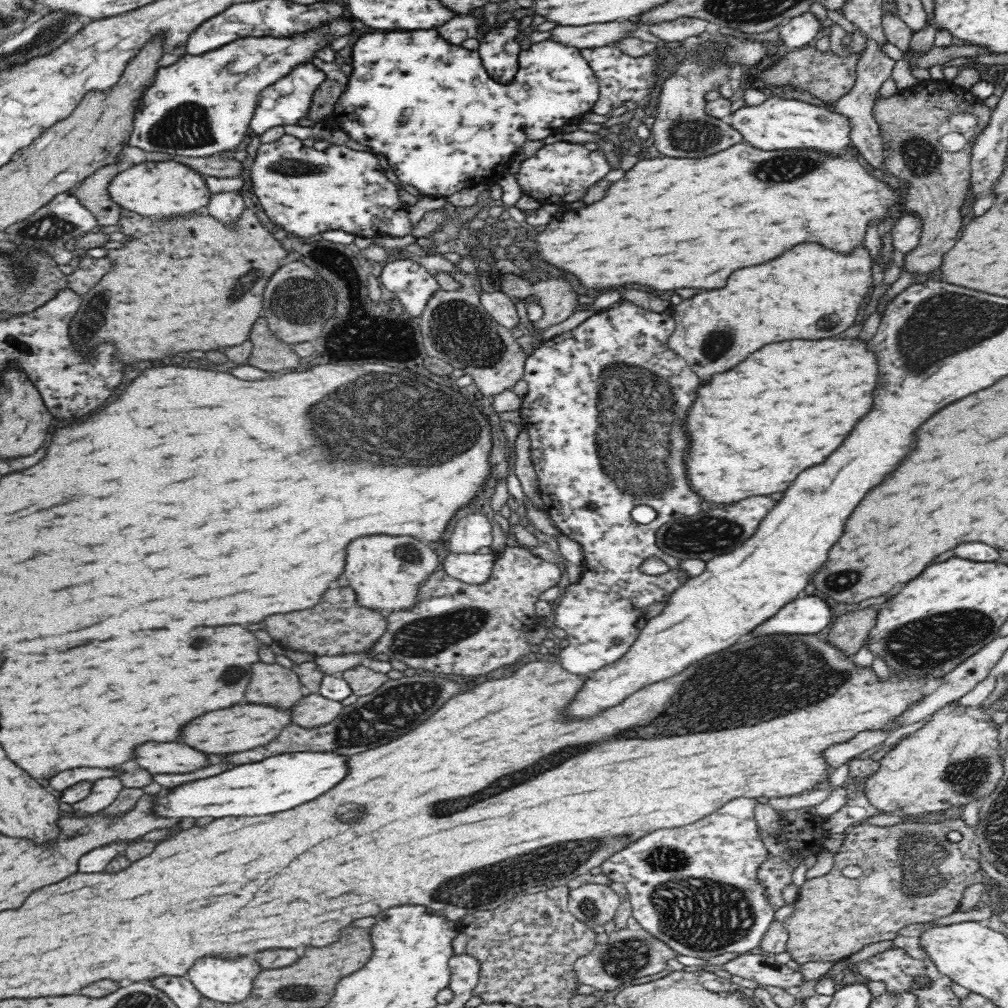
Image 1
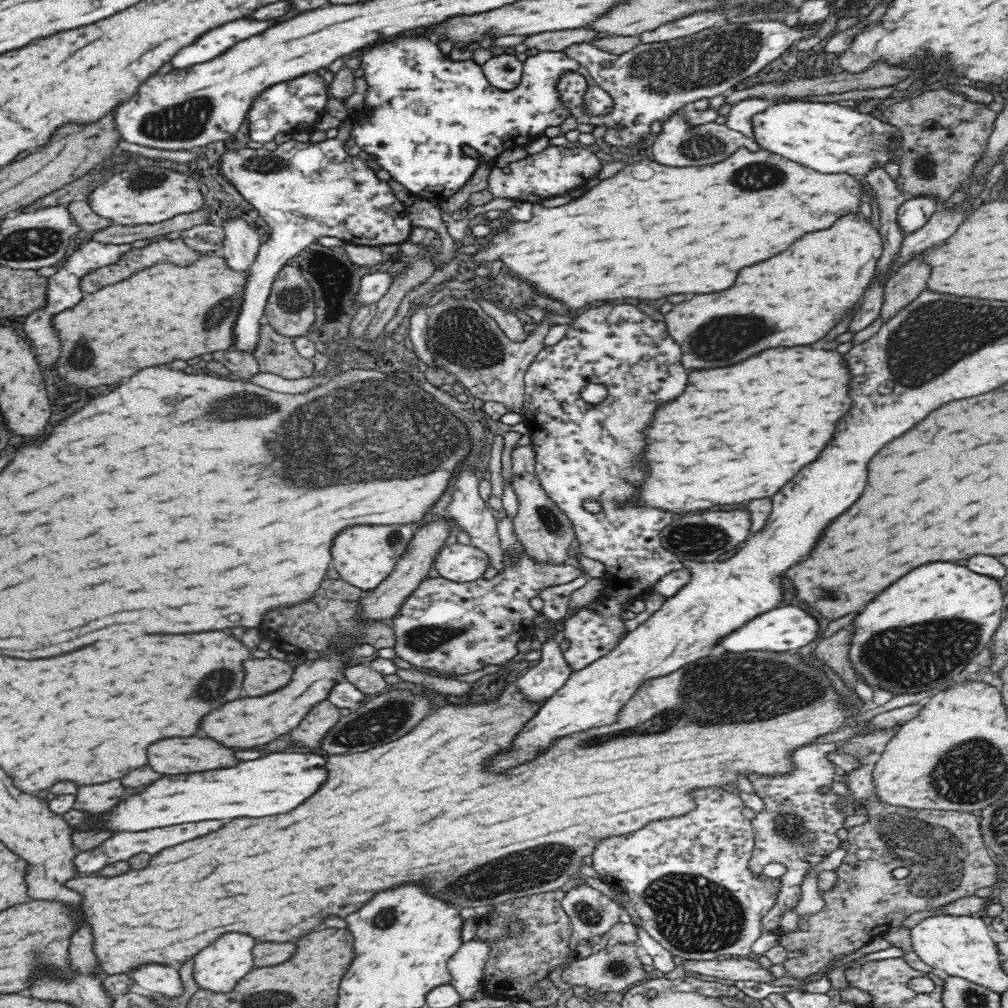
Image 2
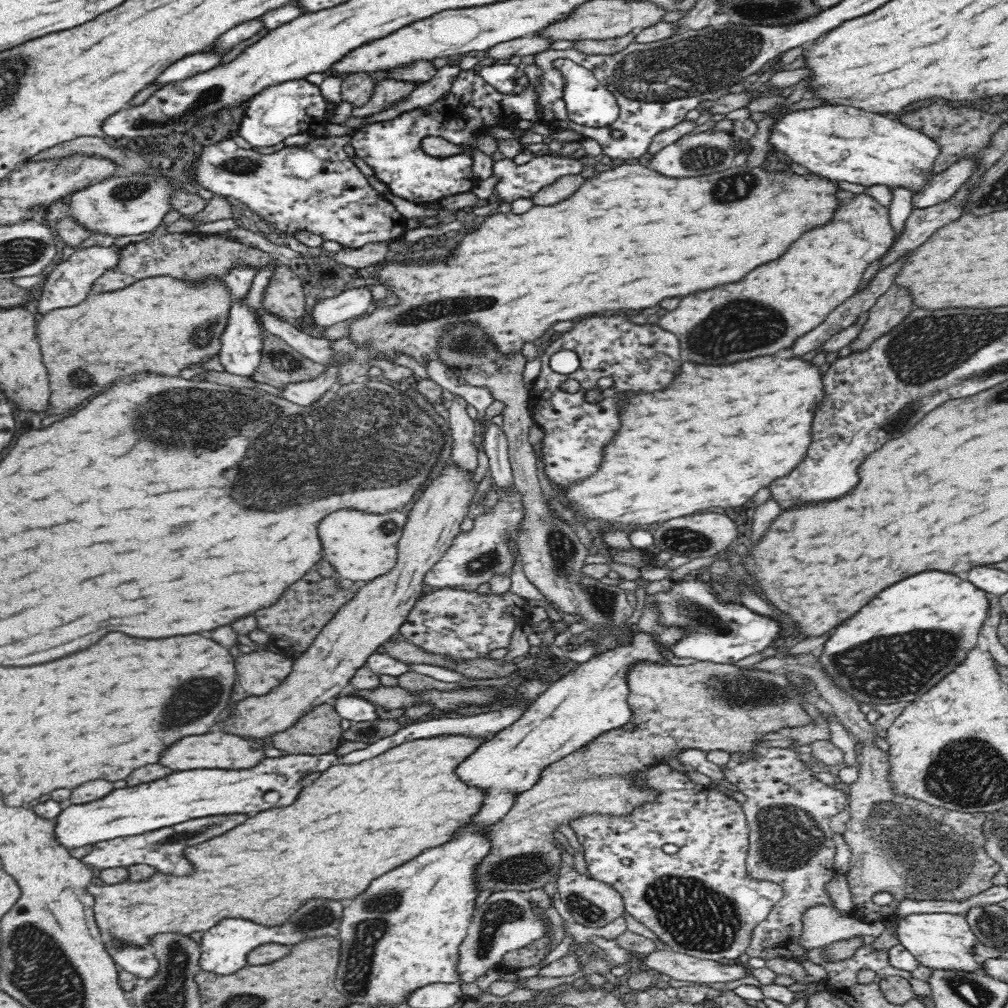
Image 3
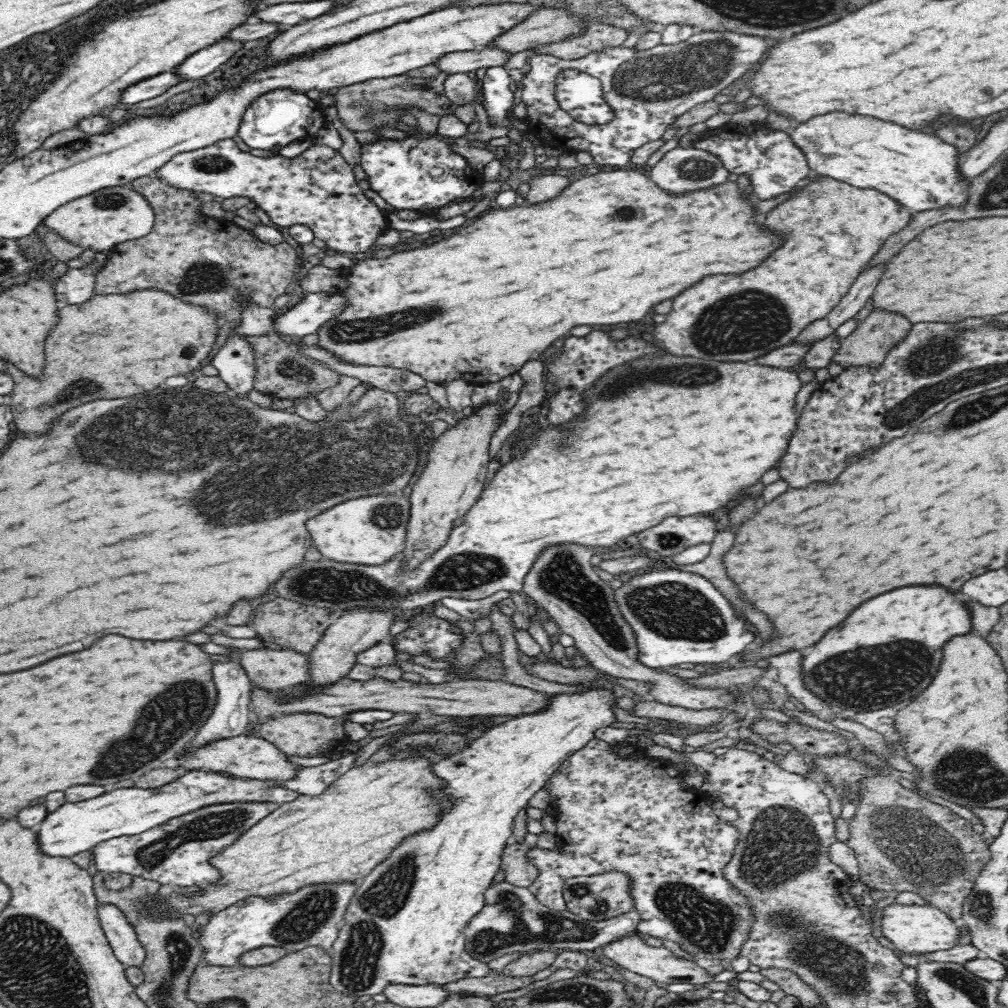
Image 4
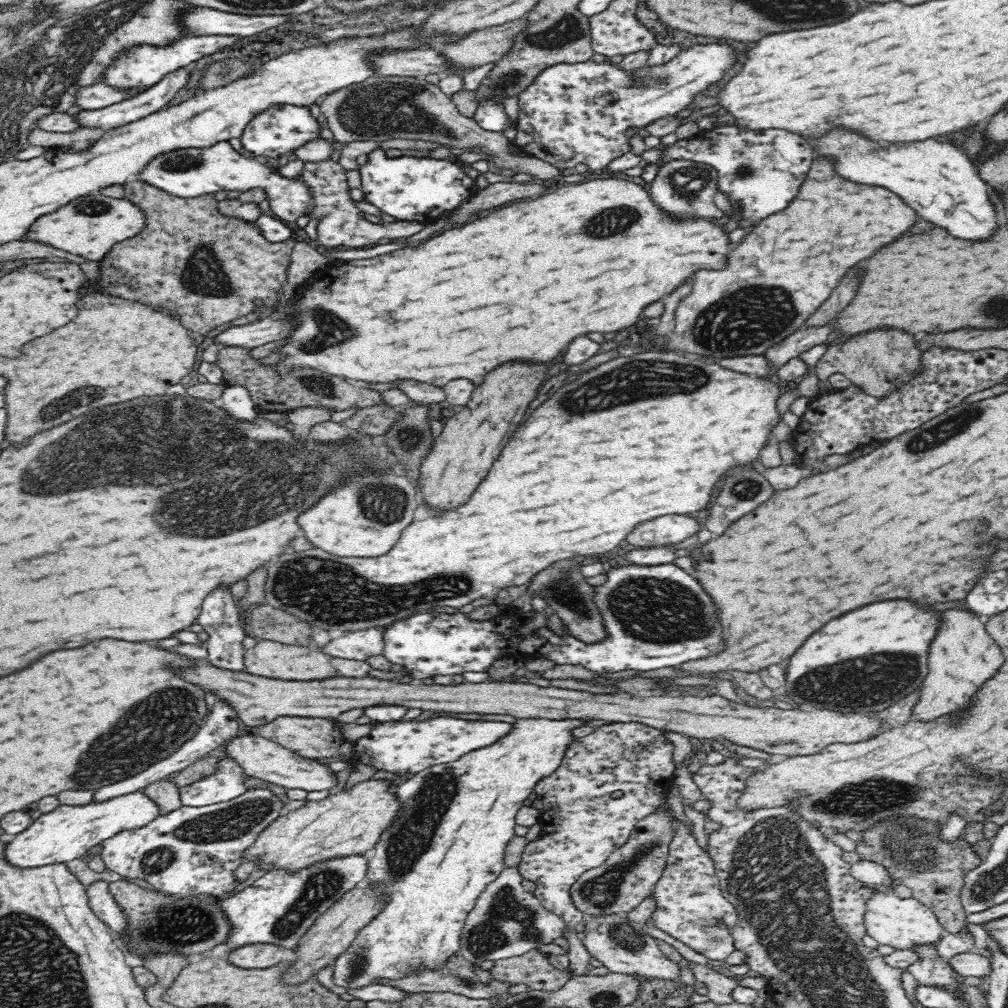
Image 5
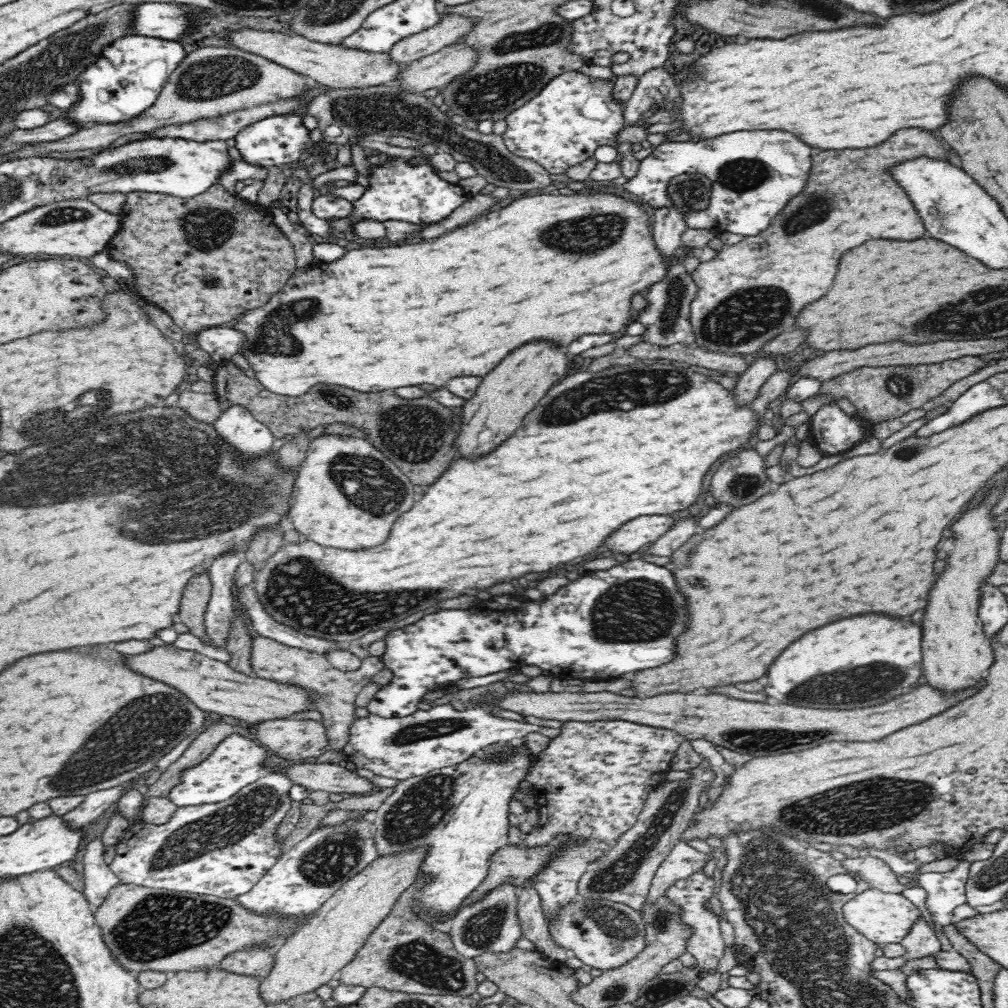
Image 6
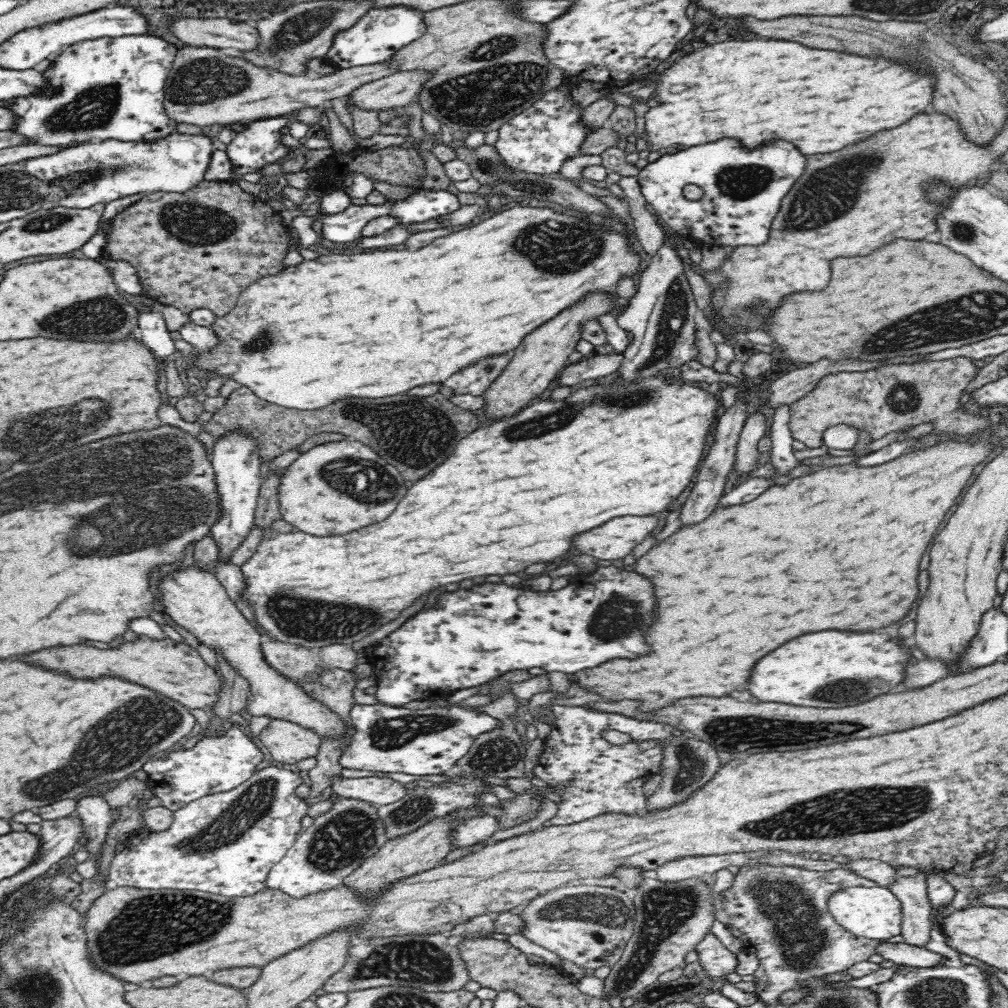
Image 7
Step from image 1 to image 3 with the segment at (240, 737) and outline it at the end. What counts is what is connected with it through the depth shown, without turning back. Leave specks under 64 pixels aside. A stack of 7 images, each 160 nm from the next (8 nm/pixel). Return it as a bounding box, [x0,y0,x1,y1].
[220,463,478,739]

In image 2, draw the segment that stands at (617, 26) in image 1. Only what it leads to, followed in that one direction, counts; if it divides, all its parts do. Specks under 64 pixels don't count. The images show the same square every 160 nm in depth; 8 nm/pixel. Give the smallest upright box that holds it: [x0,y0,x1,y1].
[521,27,598,52]

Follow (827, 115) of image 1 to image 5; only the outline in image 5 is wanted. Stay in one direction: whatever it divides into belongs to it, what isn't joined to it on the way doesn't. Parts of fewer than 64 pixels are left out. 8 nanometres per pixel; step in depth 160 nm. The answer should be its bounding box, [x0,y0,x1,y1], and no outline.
[816,130,998,240]

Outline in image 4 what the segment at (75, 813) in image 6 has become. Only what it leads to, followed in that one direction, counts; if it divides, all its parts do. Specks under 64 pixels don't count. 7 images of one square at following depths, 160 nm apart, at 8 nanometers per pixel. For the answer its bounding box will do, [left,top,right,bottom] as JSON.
[190,648,254,748]

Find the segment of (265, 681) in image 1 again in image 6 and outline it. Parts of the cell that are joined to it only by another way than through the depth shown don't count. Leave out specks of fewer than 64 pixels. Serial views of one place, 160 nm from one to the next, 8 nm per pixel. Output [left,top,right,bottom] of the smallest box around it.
[252,635,384,753]

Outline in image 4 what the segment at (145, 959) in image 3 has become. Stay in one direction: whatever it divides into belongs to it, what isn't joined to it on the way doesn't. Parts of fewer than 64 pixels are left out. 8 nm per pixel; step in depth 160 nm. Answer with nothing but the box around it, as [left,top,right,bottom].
[96,904,146,967]

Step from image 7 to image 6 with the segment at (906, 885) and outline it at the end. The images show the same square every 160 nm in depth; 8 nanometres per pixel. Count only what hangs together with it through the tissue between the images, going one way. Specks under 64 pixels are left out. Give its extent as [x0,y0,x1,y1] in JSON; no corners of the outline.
[901,914,945,958]

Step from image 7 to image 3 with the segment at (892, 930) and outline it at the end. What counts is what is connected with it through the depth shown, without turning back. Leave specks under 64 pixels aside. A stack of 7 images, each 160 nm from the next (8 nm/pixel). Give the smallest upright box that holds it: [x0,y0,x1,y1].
[896,912,982,970]

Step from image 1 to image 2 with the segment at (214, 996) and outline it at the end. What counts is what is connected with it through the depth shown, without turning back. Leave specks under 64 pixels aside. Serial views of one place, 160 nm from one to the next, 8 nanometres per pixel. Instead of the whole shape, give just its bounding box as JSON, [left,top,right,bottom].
[194,932,256,992]

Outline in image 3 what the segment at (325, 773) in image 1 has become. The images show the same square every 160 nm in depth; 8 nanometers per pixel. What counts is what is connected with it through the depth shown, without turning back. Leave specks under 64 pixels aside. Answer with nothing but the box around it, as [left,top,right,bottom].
[54,754,335,849]

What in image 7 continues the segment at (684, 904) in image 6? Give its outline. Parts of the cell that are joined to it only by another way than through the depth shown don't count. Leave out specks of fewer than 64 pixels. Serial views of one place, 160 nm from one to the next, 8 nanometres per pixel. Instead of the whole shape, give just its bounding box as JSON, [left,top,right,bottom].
[695,933,737,982]

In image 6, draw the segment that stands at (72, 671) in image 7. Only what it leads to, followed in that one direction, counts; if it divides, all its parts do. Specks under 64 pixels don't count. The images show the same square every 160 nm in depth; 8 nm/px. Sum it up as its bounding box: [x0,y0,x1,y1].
[126,644,314,724]

